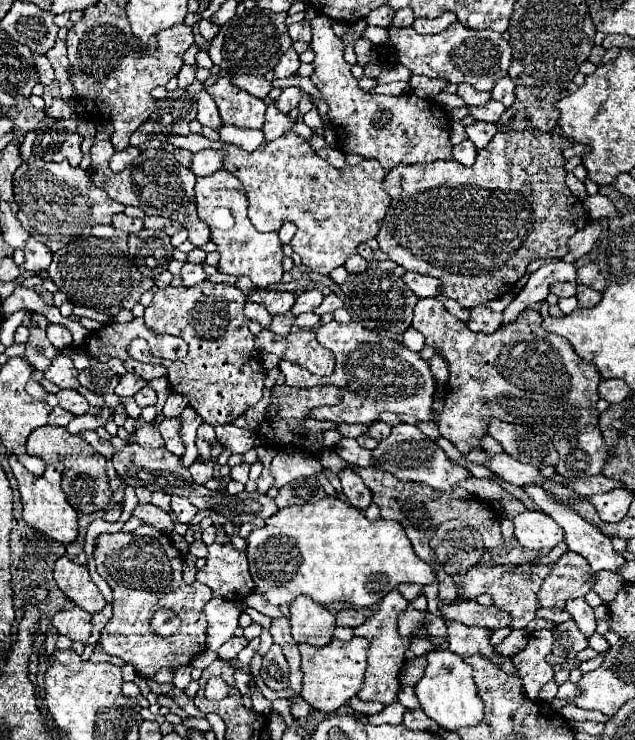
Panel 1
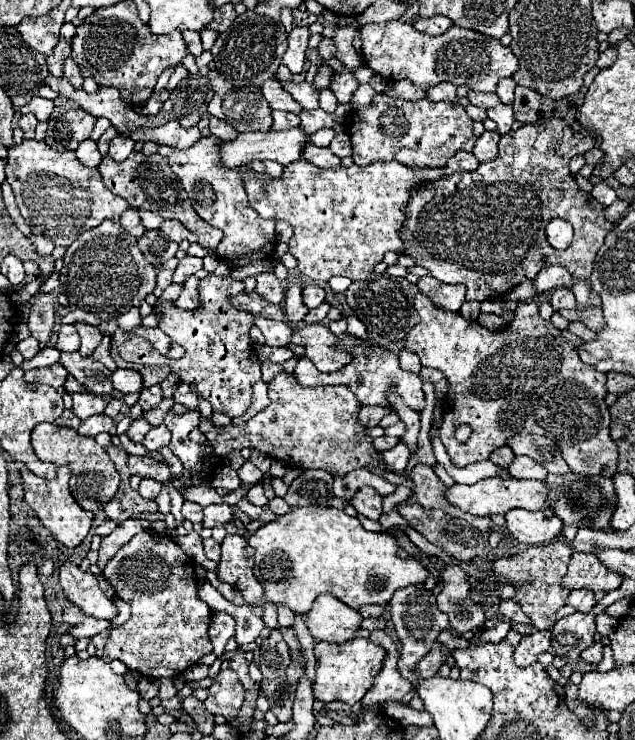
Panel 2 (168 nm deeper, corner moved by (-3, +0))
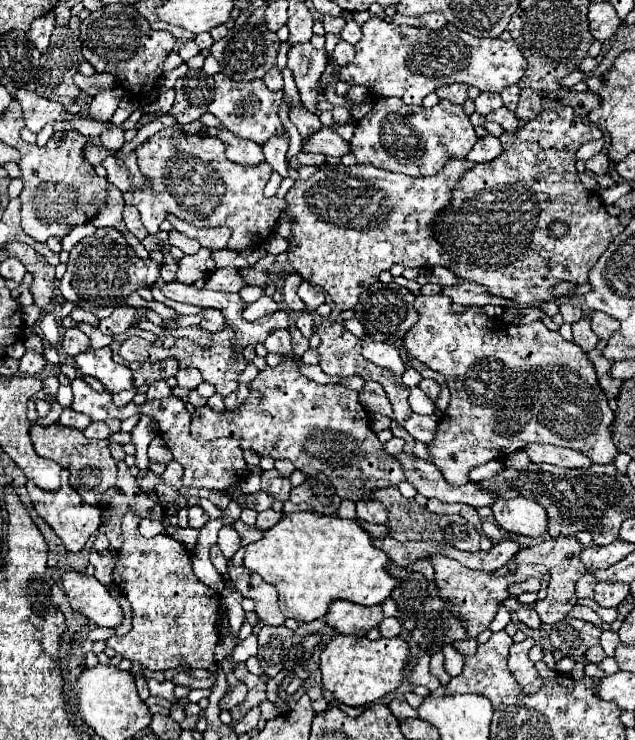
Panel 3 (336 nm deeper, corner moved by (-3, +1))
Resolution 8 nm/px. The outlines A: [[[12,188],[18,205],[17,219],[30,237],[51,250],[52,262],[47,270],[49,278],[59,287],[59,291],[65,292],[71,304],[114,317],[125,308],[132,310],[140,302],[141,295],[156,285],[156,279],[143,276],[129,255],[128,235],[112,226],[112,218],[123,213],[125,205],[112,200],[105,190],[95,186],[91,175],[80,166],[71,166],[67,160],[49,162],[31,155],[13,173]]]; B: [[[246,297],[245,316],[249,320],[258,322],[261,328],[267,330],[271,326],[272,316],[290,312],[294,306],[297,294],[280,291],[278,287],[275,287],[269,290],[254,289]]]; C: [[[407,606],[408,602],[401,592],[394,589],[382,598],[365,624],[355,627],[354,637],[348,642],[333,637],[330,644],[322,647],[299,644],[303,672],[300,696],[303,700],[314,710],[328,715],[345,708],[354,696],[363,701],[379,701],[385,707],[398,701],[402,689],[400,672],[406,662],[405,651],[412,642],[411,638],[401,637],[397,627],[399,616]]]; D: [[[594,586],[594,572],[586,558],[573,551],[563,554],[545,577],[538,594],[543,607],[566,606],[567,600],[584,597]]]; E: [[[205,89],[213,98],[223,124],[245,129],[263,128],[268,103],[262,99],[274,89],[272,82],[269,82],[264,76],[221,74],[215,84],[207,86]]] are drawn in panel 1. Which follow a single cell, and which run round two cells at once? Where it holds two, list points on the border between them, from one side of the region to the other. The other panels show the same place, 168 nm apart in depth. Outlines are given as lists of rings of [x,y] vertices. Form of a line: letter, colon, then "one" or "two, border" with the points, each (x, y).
A: two, border (111, 225), (98, 224), (84, 236), (80, 236), (72, 242), (63, 245), (52, 253)
B: two, border (246, 302), (255, 301), (261, 304), (271, 317)
C: two, border (354, 636), (363, 636), (369, 643), (362, 686), (356, 695)
D: one
E: two, border (228, 75), (238, 87), (261, 99)

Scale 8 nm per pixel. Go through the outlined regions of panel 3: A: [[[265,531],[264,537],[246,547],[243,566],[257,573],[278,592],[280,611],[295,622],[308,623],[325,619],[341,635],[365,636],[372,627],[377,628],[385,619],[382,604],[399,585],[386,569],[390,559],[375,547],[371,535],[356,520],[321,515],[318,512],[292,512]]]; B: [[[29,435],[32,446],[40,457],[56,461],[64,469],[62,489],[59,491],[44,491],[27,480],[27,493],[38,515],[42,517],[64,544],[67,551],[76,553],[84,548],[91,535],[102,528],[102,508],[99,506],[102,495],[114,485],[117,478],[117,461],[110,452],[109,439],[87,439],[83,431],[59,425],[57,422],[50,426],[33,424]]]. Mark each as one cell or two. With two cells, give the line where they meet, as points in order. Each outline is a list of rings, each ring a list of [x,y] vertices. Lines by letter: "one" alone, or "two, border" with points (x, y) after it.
A: two, border (380, 604), (362, 605), (349, 600), (336, 599), (329, 605), (328, 612), (323, 618)
B: two, border (69, 482), (69, 485), (83, 500), (98, 506)

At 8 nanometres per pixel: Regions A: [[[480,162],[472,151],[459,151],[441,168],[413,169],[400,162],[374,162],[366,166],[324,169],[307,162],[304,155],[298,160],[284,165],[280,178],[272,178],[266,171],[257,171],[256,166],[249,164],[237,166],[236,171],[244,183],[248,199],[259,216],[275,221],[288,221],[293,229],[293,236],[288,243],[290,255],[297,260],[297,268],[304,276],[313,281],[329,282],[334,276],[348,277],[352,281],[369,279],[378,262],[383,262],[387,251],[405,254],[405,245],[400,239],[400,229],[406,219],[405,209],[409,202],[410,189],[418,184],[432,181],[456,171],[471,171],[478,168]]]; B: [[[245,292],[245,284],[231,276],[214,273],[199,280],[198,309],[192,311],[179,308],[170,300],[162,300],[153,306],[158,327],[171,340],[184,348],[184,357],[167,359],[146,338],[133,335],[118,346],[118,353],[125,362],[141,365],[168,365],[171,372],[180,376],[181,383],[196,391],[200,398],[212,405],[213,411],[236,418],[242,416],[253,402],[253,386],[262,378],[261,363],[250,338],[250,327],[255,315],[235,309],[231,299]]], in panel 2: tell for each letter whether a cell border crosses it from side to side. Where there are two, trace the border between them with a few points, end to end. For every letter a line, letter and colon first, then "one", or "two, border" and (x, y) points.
A: one
B: one

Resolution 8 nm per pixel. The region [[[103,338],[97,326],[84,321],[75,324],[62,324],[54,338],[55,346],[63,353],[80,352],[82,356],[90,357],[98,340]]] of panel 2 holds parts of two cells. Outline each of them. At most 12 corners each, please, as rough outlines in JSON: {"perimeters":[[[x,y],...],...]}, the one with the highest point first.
{"perimeters":[[[73,325],[81,340],[78,352],[90,357],[103,338],[97,326]],[[62,324],[54,338],[63,353],[77,352],[81,340],[73,324]]]}

